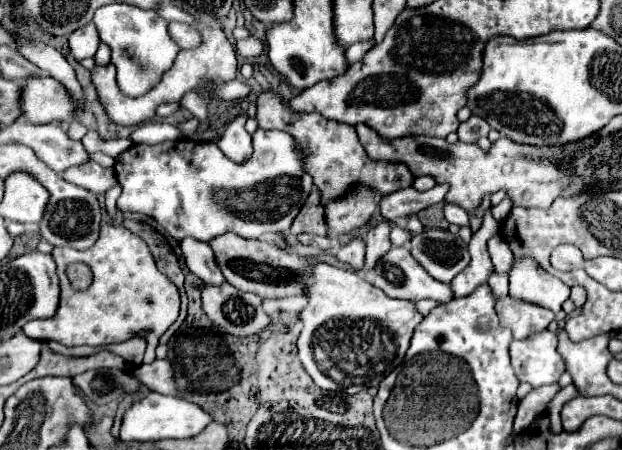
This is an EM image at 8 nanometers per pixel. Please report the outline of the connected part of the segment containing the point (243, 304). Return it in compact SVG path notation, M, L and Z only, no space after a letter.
M224 282L222 286L206 284L202 290L202 308L204 308L204 314L218 328L222 328L226 334L232 334L232 336L252 336L252 334L262 332L270 324L270 318L262 308L262 298L252 292L240 292L232 288L232 284L228 282Z

